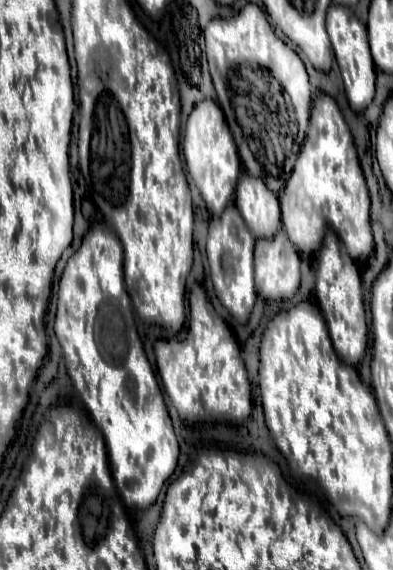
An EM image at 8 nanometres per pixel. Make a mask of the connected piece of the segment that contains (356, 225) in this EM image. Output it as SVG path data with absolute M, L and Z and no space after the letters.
M318 93L312 103L306 143L302 145L286 189L280 193L280 205L282 225L302 255L312 255L318 251L328 225L334 227L352 259L366 259L372 253L374 241L370 229L370 193L350 127L338 103L328 93Z

